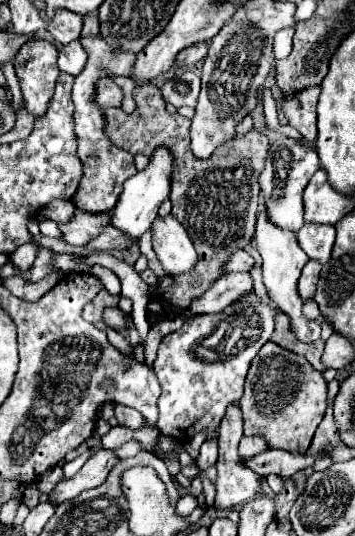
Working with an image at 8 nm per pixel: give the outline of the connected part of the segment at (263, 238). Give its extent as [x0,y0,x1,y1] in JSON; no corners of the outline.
[255,205,321,343]

